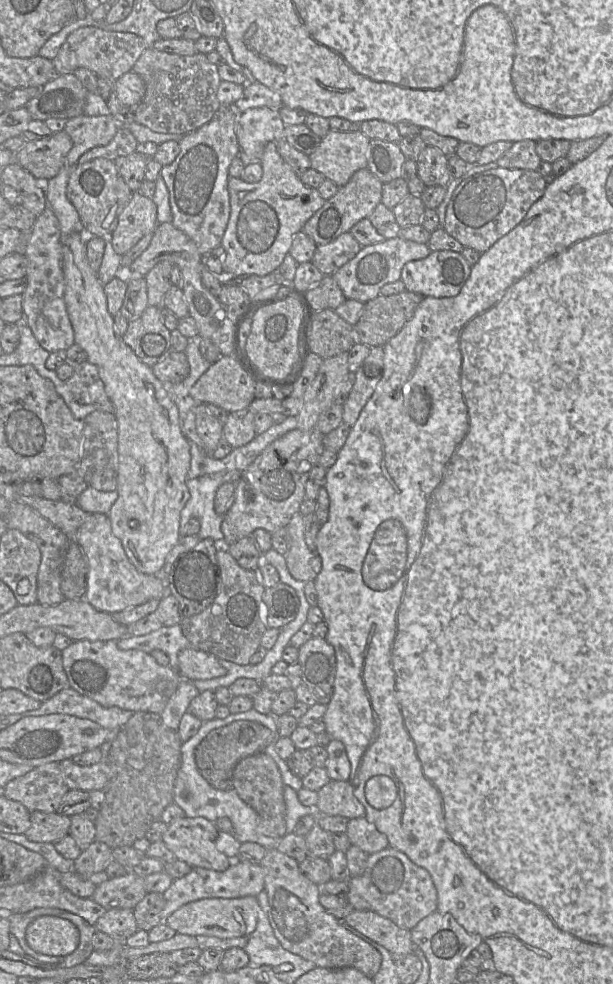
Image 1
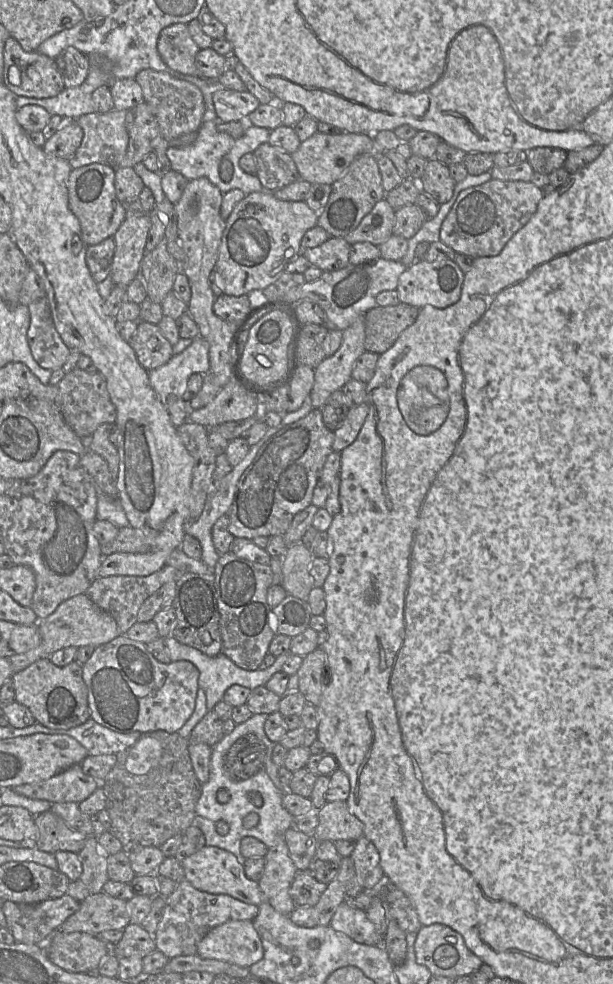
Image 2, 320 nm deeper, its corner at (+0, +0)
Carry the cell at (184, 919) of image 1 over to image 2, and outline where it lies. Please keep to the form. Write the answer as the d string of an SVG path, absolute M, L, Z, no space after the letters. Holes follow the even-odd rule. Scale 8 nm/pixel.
M228 921L213 927L201 939L197 954L250 967L263 958L264 949L253 921Z

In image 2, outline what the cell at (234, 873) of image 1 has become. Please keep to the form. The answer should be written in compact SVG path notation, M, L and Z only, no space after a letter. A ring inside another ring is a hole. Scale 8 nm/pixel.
M184 878L178 882L173 893L165 898L163 915L154 933L156 949L163 952L168 959L197 954L198 943L213 927L228 921L253 921L258 912L257 905L245 903L225 894L200 891Z

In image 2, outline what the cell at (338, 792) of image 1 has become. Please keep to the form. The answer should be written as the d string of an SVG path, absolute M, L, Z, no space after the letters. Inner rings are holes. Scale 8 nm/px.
M327 801L320 809L317 810L317 815L319 823L315 830L315 835L320 841L357 841L364 836L364 824L351 812L346 801Z

